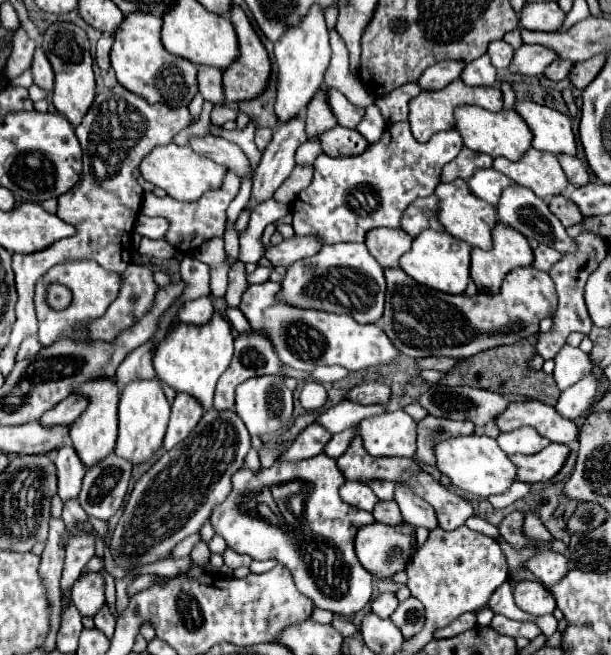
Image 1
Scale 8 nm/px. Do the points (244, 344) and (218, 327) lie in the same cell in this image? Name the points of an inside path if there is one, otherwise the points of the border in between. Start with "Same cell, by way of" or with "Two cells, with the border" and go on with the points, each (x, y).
Two cells, with the border (212, 408), (218, 380), (227, 370), (234, 355), (235, 333)

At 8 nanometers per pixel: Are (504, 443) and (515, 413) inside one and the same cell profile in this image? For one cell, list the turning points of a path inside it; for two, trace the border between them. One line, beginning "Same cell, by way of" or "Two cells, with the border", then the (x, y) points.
Two cells, with the border (501, 432), (509, 432), (514, 431), (515, 429), (523, 428), (524, 426), (531, 426), (539, 432), (539, 435), (546, 437), (550, 442)

